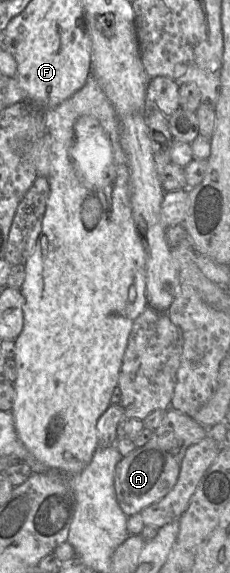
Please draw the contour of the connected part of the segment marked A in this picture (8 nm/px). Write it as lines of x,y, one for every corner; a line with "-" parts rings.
169,407
152,438
144,446
123,457
116,465
114,487
117,502
123,513
126,516
139,514
144,508
164,498
178,480
187,449
208,435
208,428
191,416

